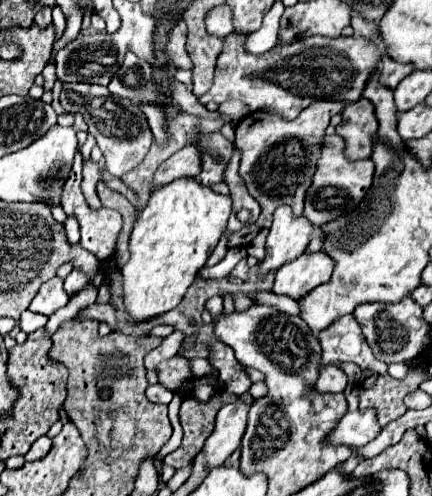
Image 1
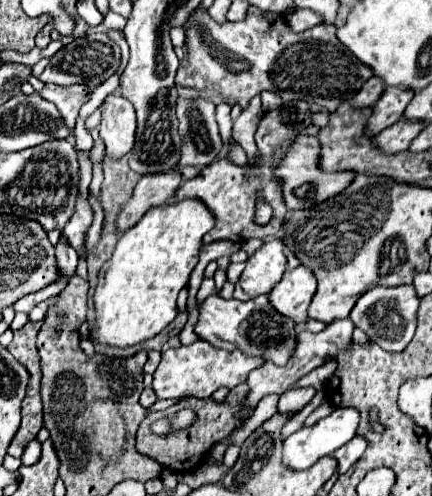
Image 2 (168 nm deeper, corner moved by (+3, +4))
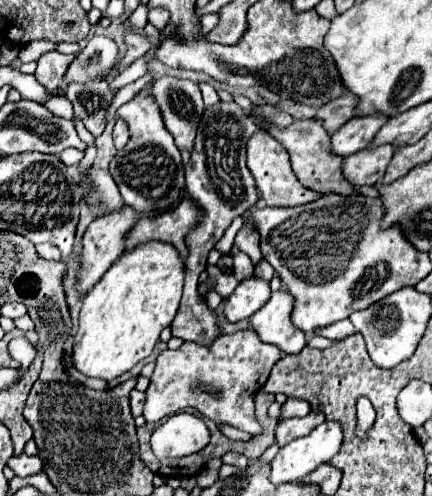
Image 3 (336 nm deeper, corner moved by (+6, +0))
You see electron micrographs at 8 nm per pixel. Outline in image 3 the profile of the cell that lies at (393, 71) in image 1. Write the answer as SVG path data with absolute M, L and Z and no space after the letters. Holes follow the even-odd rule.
M346 93L346 95L340 95L338 99L332 99L330 103L322 105L318 111L316 111L316 119L322 119L324 121L324 127L328 133L334 133L338 131L346 121L350 121L354 117L354 111L356 111L356 105L358 105L358 99L354 93Z

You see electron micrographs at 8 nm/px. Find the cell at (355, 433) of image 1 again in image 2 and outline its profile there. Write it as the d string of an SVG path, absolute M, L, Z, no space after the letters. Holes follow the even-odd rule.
M353 407L347 409L335 409L329 417L321 419L317 425L313 427L303 427L297 433L293 433L285 443L283 443L283 465L289 469L309 469L313 467L321 457L331 455L335 449L343 447L345 443L349 443L355 437L359 425L359 413Z

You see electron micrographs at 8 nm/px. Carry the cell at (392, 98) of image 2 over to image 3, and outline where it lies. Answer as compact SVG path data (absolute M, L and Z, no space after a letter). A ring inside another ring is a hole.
M372 113L364 117L352 117L344 127L340 127L332 135L332 151L336 155L348 157L354 151L360 151L368 147L374 139L374 135L380 131L380 127L388 121L388 115Z

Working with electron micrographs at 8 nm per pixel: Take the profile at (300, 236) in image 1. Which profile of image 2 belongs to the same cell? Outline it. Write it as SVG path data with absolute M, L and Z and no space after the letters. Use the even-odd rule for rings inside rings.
M279 239L263 243L263 247L247 259L247 267L239 277L241 289L249 297L267 295L281 281L287 267L283 243Z

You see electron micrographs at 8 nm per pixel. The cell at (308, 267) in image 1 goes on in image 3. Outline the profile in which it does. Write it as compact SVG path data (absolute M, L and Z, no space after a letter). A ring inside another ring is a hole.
M282 287L272 293L270 301L250 317L258 337L266 343L278 345L284 353L298 353L306 345L306 333L292 323L292 309L294 297Z

